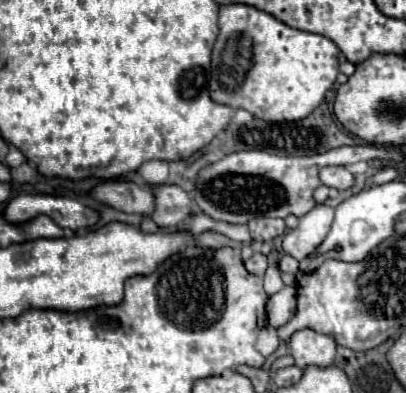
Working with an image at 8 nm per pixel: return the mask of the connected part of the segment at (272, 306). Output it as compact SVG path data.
M284 286L282 290L273 294L266 302L268 324L280 328L294 316L296 310L297 291L295 286Z

